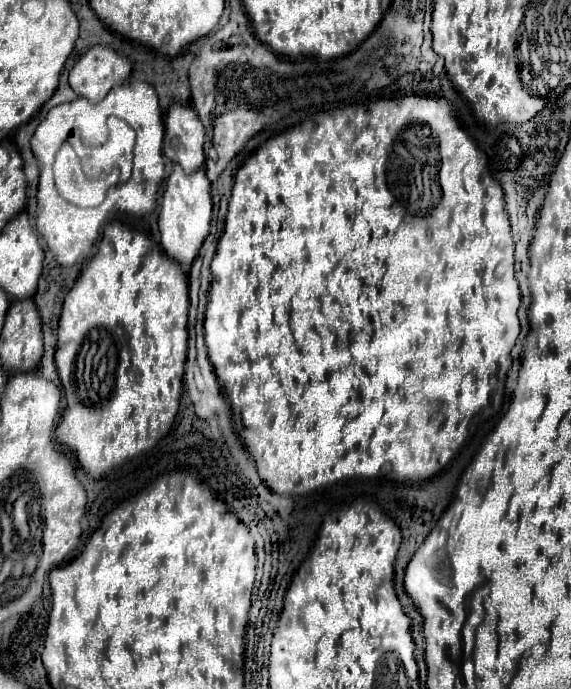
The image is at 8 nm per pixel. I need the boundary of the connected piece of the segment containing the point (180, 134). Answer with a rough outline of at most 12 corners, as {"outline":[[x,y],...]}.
{"outline":[[170,103],[164,155],[184,171],[204,165],[204,127]]}

